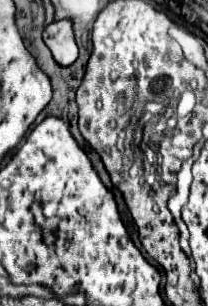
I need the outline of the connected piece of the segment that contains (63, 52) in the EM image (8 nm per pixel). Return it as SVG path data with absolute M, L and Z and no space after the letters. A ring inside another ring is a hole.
M69 19L53 21L51 25L47 25L43 31L43 41L51 49L53 59L63 67L69 67L79 55L79 47L75 43L75 33L73 33L73 23Z

